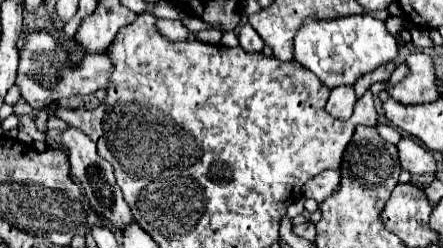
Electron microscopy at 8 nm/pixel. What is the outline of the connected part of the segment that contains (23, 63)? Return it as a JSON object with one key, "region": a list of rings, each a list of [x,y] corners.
{"region":[[[34,32],[26,38],[24,48],[20,50],[20,66],[16,86],[22,90],[22,98],[34,106],[42,108],[58,102],[60,98],[70,98],[74,94],[94,94],[100,88],[108,86],[108,76],[112,72],[112,60],[108,56],[84,56],[78,68],[72,68],[64,48],[50,36],[50,32]]]}

